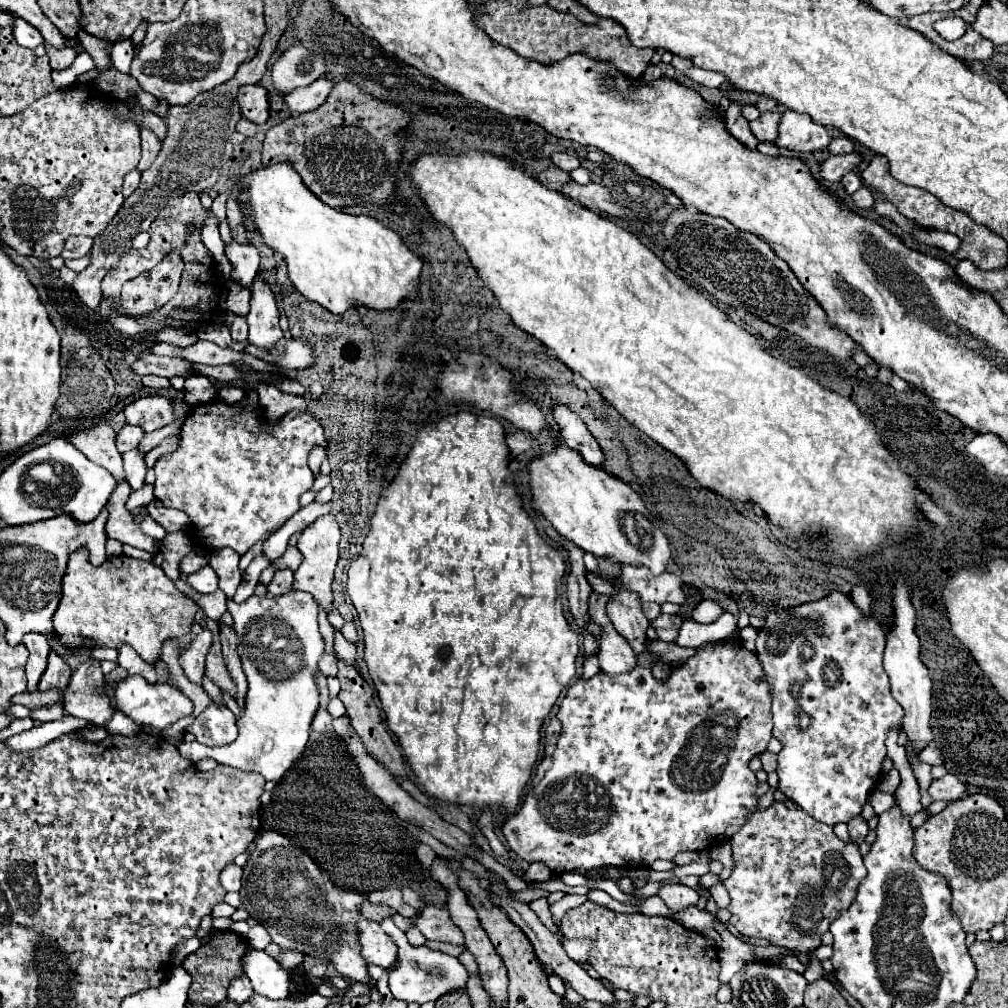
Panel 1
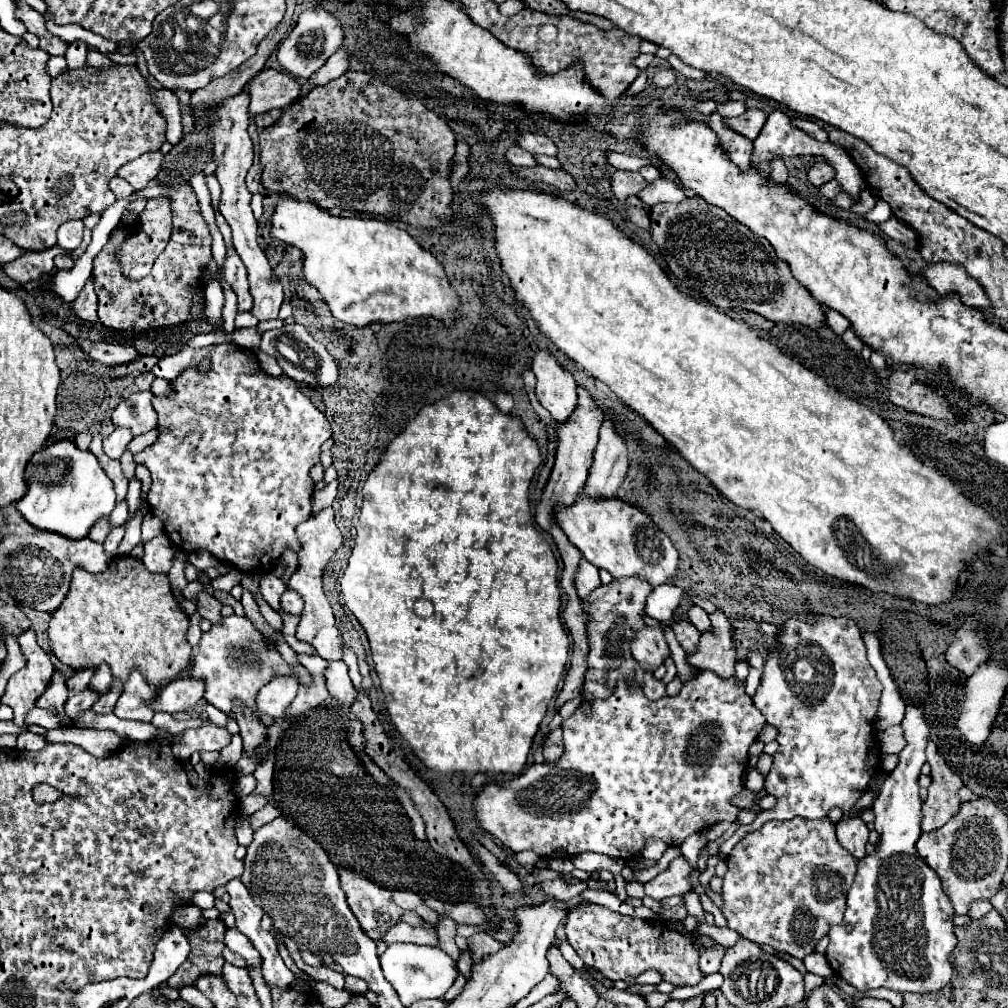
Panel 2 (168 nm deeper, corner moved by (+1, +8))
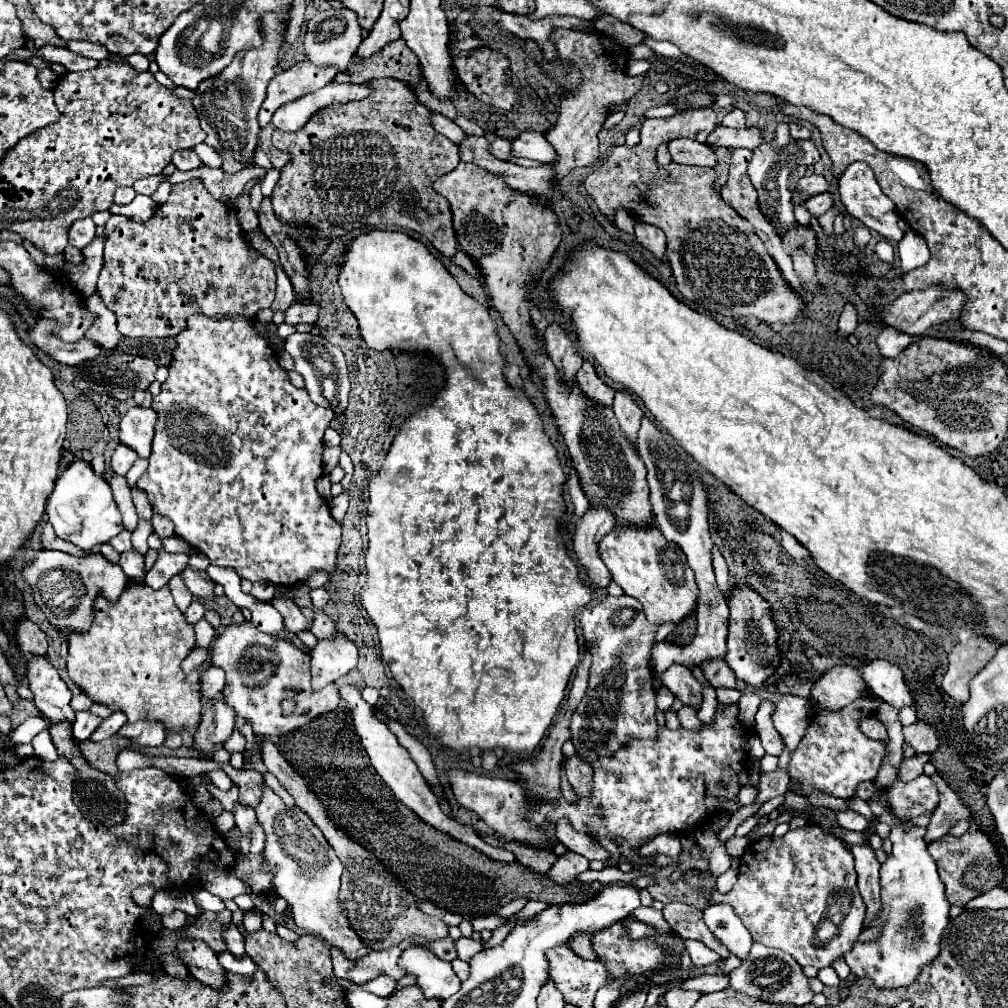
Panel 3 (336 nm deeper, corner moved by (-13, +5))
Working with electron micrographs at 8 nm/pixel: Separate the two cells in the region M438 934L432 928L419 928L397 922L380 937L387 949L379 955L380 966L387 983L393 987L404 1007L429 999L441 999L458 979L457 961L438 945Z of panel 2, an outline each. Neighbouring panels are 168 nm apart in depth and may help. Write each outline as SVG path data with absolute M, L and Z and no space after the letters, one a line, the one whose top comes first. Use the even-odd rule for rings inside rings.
M399 921L392 925L392 927L387 928L386 932L383 932L380 937L380 940L386 943L387 946L392 945L392 943L408 942L437 947L439 945L438 937L437 932L433 931L432 928L423 929Z
M408 942L392 943L379 955L380 966L387 983L393 987L404 1007L429 999L441 999L458 979L457 961L443 949Z

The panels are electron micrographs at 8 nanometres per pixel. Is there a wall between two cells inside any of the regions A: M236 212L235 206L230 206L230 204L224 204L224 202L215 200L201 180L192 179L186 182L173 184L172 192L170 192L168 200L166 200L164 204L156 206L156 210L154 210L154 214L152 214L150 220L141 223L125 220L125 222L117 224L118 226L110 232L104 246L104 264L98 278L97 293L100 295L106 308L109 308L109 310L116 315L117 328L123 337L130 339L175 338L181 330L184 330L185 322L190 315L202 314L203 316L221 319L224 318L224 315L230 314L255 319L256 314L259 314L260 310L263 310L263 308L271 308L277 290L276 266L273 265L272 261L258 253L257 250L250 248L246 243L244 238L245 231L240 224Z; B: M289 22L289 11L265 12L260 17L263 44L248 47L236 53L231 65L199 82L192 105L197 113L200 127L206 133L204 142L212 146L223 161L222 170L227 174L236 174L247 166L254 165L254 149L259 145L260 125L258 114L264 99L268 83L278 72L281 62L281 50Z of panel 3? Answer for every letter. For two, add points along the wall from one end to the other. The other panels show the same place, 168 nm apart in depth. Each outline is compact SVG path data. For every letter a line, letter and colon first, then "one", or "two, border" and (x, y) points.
A: one
B: one

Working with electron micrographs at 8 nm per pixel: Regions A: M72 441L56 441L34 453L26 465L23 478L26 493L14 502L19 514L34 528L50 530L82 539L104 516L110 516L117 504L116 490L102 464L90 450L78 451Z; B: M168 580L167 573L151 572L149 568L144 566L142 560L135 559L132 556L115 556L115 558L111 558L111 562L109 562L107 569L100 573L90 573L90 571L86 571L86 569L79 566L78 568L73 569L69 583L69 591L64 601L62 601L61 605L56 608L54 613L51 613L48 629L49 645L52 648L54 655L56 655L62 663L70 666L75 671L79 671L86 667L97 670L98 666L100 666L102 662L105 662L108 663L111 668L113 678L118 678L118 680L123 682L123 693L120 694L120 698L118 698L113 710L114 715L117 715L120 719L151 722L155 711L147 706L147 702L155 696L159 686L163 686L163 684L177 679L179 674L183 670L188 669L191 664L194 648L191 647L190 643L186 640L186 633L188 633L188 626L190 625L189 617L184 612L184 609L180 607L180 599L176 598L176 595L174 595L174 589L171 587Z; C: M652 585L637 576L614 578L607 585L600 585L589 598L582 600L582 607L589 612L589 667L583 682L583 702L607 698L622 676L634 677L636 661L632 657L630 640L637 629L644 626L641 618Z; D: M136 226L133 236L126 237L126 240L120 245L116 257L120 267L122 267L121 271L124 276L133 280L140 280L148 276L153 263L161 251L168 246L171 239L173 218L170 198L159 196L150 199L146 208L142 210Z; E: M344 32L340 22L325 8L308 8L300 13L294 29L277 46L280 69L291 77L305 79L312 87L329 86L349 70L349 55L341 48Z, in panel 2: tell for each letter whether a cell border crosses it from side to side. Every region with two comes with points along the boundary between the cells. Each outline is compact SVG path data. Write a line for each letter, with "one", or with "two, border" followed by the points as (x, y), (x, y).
A: one
B: two, border (124, 682), (126, 675), (134, 665), (157, 688)
C: one
D: one
E: two, border (340, 48), (324, 63), (307, 80)

